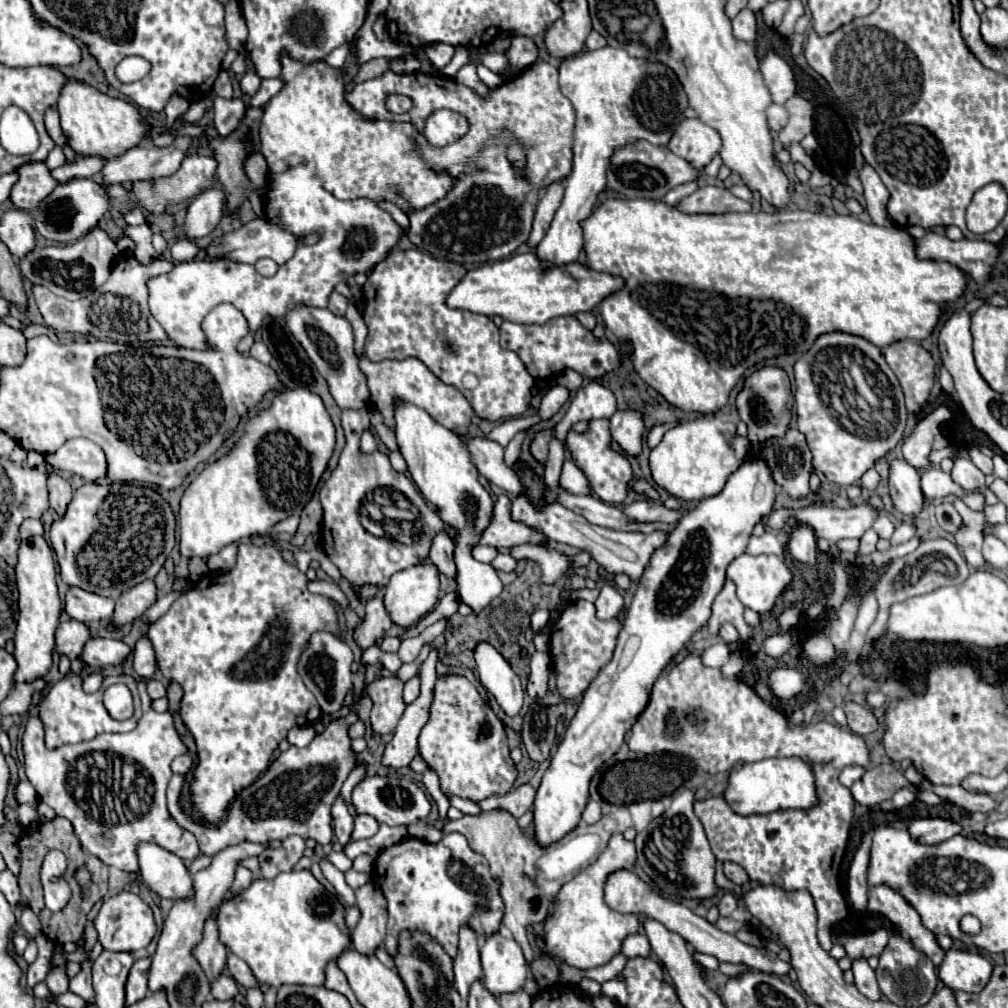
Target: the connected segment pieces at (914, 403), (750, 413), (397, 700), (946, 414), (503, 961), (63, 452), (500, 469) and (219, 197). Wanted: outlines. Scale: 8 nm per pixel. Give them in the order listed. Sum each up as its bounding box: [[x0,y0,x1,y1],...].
[[883,341,935,413],[737,367,793,453],[367,675,403,735],[901,407,951,469],[481,931,527,995],[45,439,105,481],[461,435,527,497],[183,187,225,239]]

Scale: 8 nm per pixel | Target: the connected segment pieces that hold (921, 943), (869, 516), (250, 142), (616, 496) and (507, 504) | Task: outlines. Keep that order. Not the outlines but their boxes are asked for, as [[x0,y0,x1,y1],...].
[[867,885,945,967],[769,505,879,543],[207,107,263,213],[565,419,631,503],[481,495,547,551]]

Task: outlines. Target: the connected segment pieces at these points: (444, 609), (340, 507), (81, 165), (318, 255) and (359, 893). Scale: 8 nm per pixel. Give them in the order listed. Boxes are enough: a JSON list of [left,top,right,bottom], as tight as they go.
[[399,592,460,639],[319,409,445,589],[51,155,105,183],[149,163,403,355],[353,883,387,955]]

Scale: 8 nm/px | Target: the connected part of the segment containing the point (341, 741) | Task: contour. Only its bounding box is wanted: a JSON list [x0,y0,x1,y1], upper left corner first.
[167,715,357,855]

